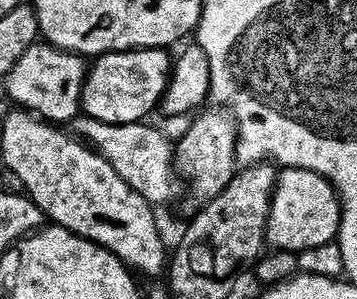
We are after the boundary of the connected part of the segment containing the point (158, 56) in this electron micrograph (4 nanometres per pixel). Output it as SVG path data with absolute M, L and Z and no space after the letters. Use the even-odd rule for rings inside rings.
M128 48L125 52L102 52L100 56L96 57L88 65L86 74L85 74L85 85L81 91L81 112L84 115L90 116L91 118L99 118L99 122L115 122L116 124L135 124L146 119L145 116L149 111L156 109L158 104L161 101L161 96L165 92L166 86L170 80L171 73L171 56L168 56L170 53L164 48Z

